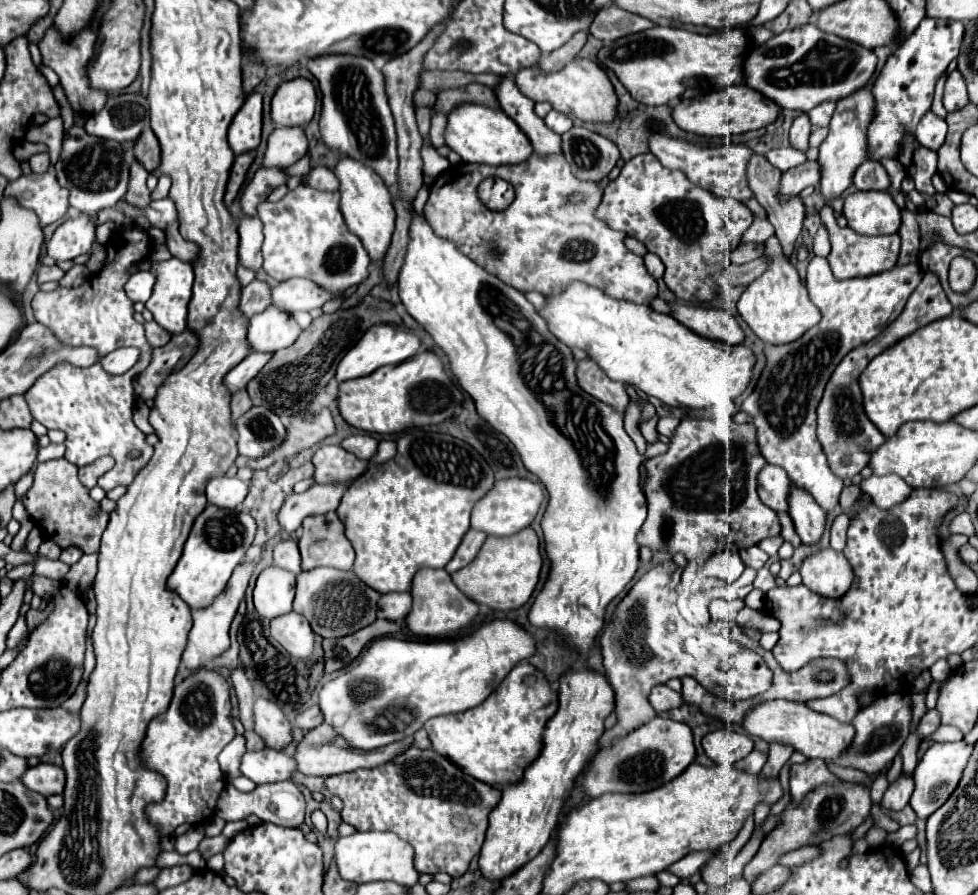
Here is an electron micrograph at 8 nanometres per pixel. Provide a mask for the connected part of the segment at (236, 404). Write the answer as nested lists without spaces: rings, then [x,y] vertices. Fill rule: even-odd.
[[[242,389],[242,391],[238,391],[238,393],[232,397],[232,401],[230,401],[232,425],[236,425],[236,419],[238,419],[240,415],[244,415],[250,407],[252,407],[252,403],[250,403],[250,399],[248,399],[248,393],[246,393],[244,389]]]

